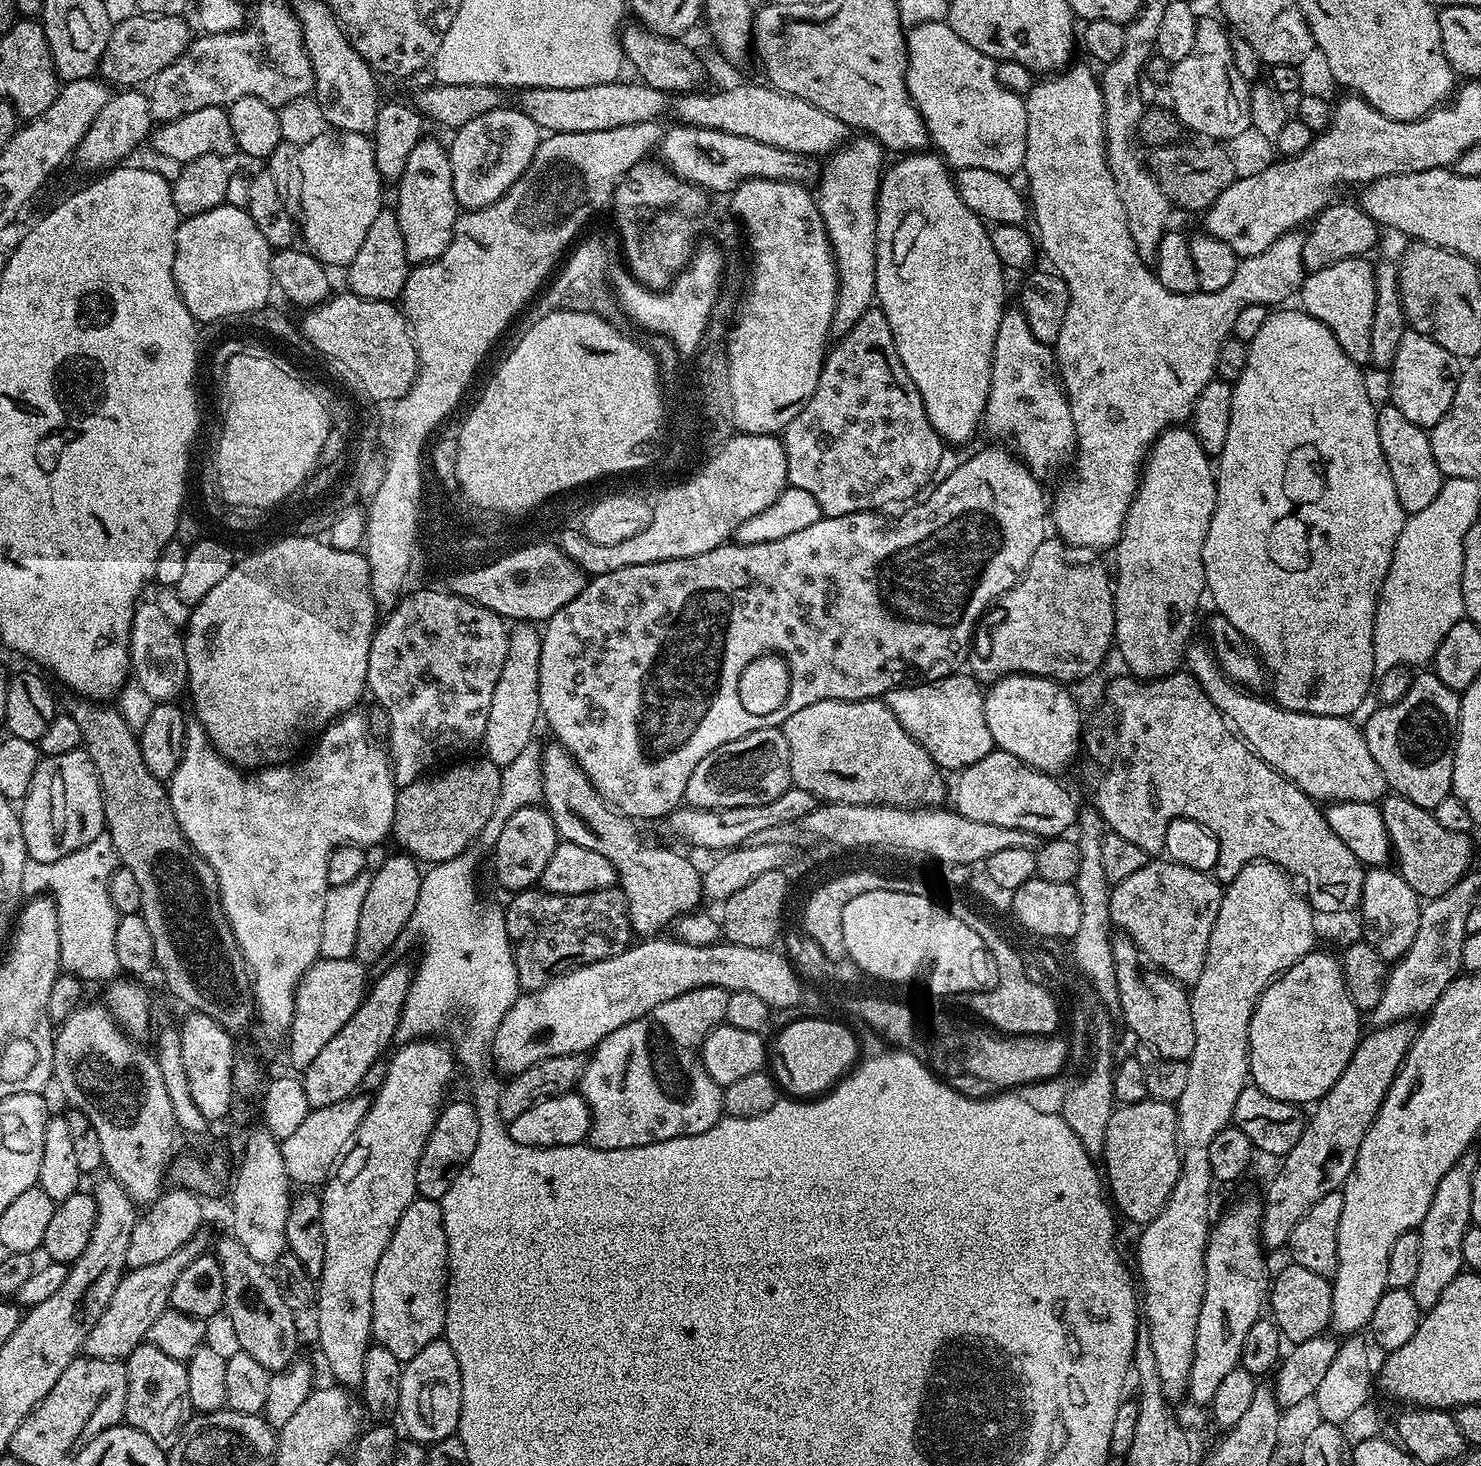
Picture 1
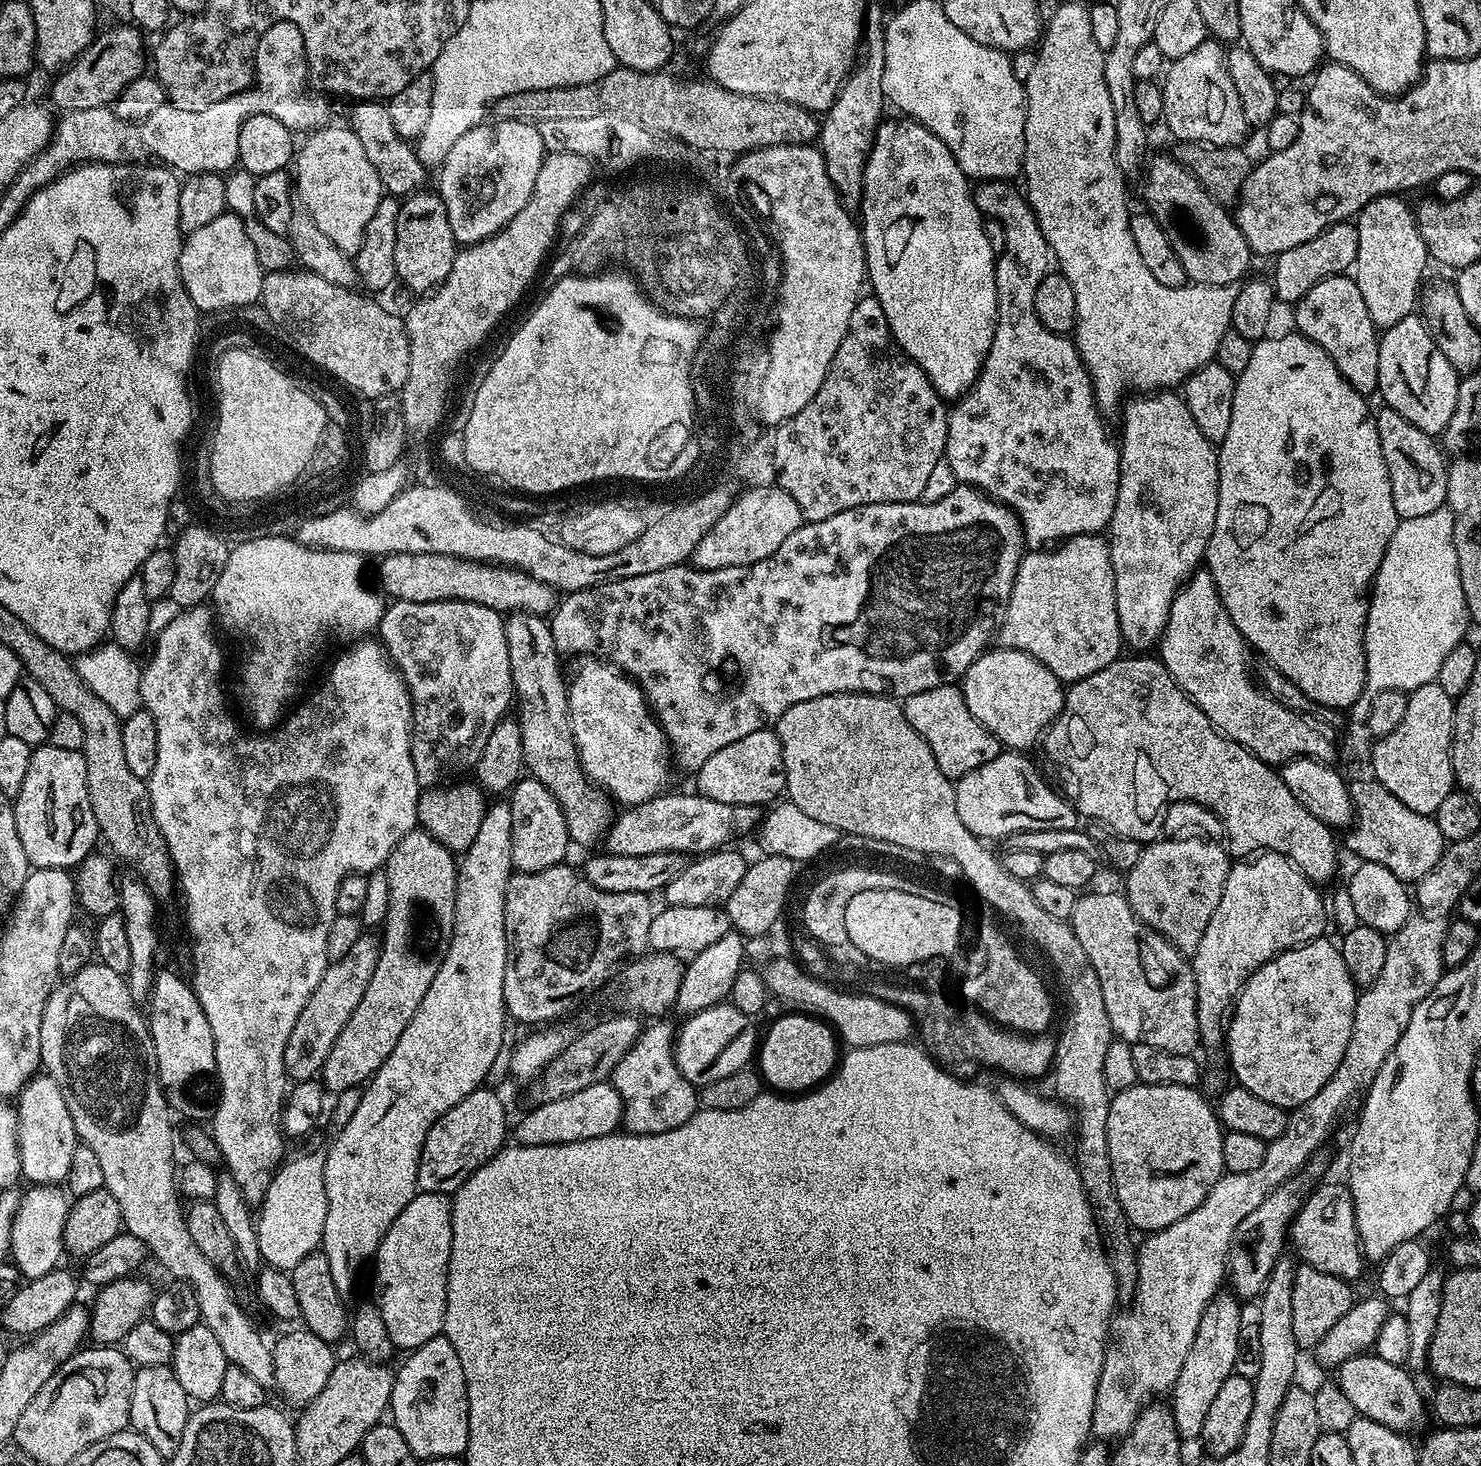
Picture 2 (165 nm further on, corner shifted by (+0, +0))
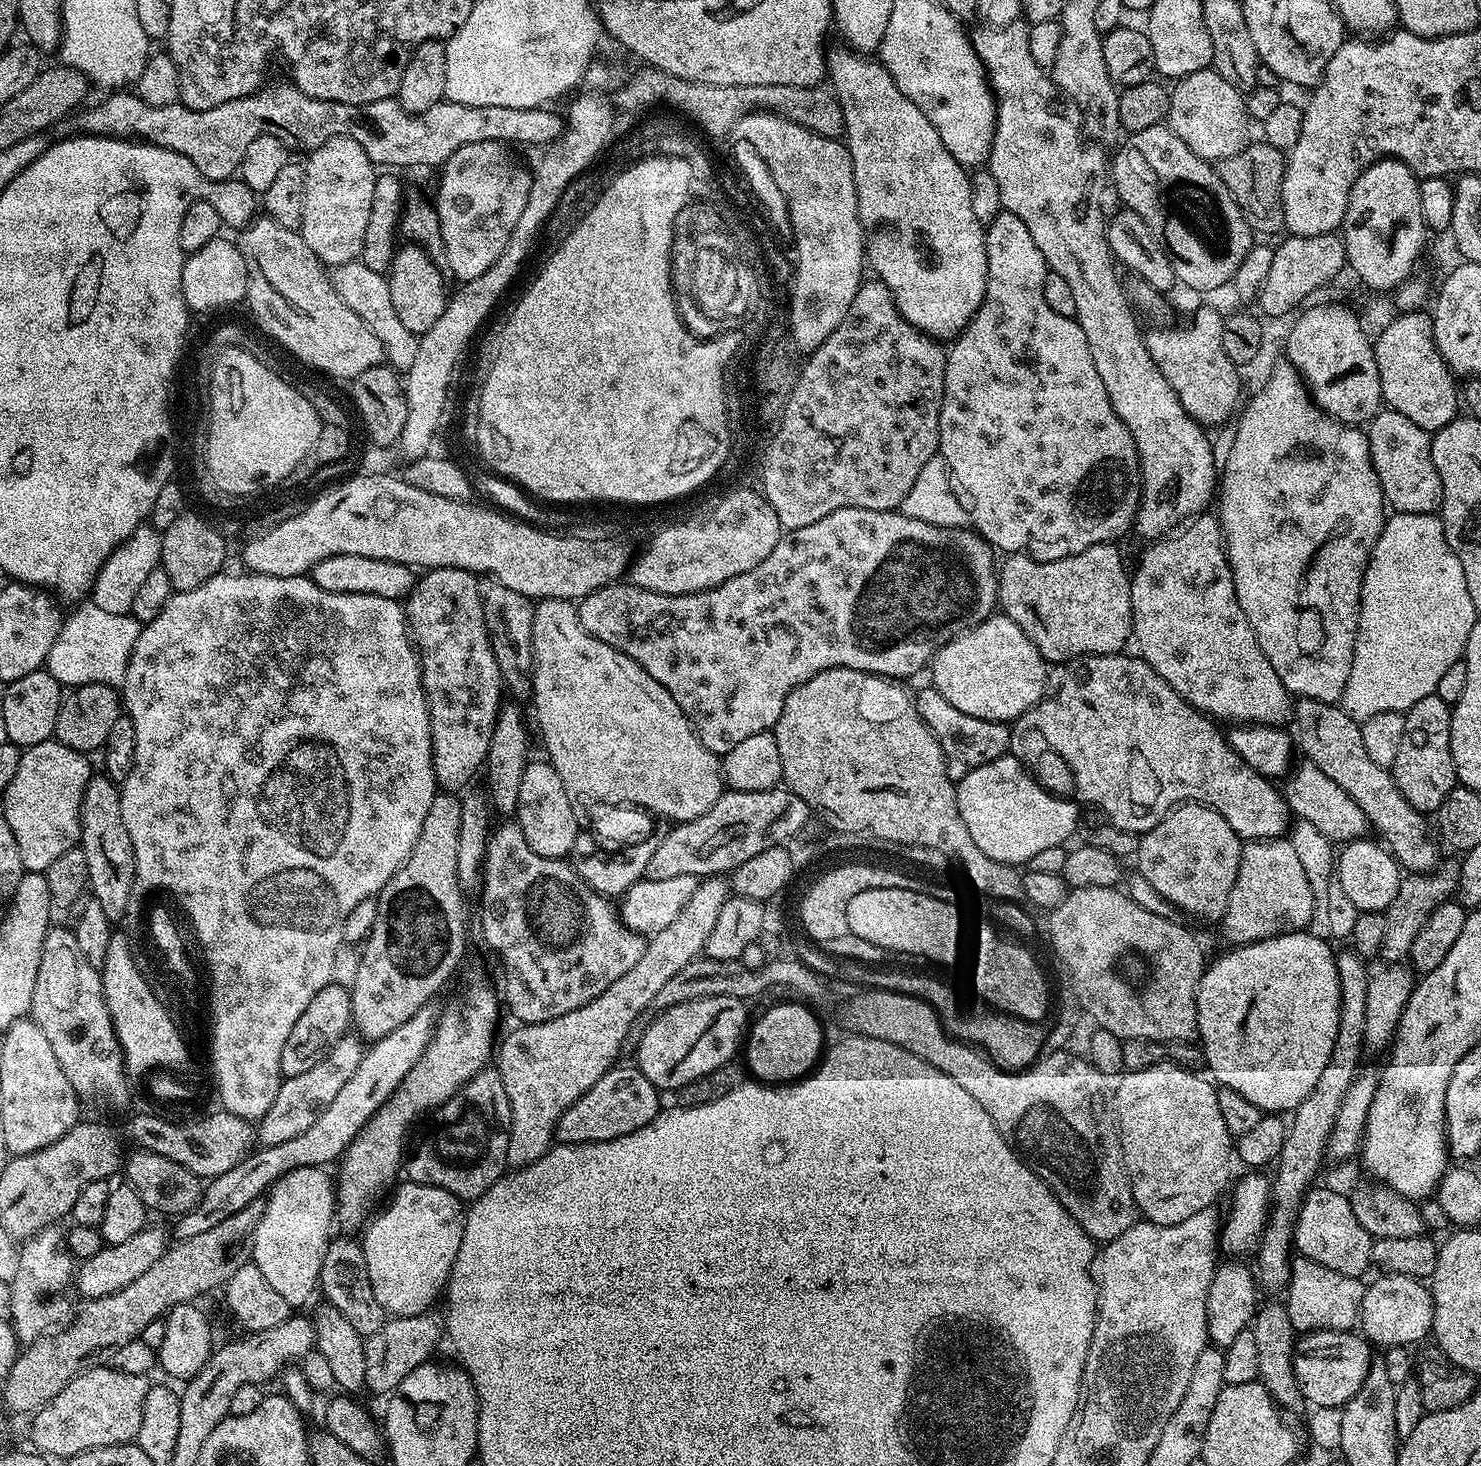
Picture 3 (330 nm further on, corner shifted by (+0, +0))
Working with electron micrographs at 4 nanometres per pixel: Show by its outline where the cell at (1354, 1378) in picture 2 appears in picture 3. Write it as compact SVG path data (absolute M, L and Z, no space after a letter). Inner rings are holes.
M1352 1330L1301 1335L1292 1354L1292 1365L1303 1399L1318 1408L1343 1408L1358 1394L1370 1370L1374 1359L1371 1350L1369 1341Z

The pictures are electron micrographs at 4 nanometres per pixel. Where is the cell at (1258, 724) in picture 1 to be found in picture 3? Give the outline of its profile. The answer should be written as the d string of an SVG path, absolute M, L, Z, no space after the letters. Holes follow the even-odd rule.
M1197 514L1191 519L1187 521L1183 526L1177 527L1175 531L1171 534L1162 535L1159 538L1153 539L1151 541L1152 544L1149 546L1148 549L1145 550L1144 553L1140 556L1140 561L1136 564L1136 572L1135 568L1134 571L1131 573L1130 576L1130 583L1132 586L1132 634L1131 639L1134 641L1136 640L1136 644L1140 649L1138 649L1138 655L1140 659L1145 660L1145 662L1153 668L1156 673L1159 674L1161 678L1174 689L1178 695L1180 695L1186 703L1190 705L1191 708L1196 708L1200 712L1203 712L1205 716L1209 718L1215 718L1217 721L1220 720L1232 720L1228 722L1239 722L1242 724L1270 724L1273 726L1280 726L1283 725L1285 722L1284 719L1291 717L1294 712L1294 700L1293 697L1288 693L1286 690L1286 686L1282 682L1282 678L1278 678L1278 674L1274 674L1274 666L1270 666L1270 658L1266 658L1266 654L1262 654L1262 646L1258 646L1258 638L1254 634L1254 630L1250 626L1250 622L1246 622L1246 614L1242 614L1242 606L1238 606L1238 598L1234 594L1234 578L1232 577L1232 571L1230 570L1230 566L1228 565L1228 553L1224 546L1224 533L1220 530L1220 522L1219 519L1215 515L1208 516L1209 514Z

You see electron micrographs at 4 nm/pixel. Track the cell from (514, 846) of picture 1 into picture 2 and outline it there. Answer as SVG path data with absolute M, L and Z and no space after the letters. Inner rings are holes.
M521 778L510 789L512 805L512 867L516 872L537 872L555 864L565 863L570 841L566 830L566 818L558 800L542 782Z

